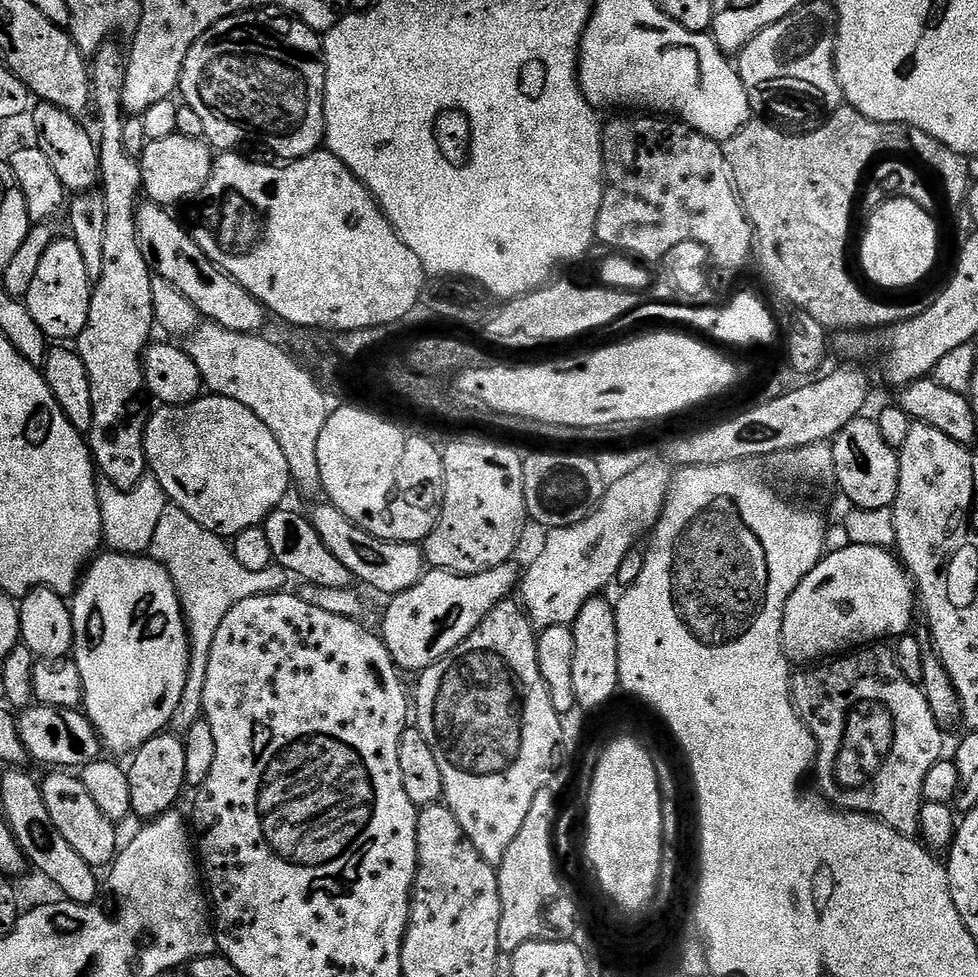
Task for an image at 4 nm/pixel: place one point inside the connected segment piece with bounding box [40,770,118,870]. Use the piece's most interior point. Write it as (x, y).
(78, 819)

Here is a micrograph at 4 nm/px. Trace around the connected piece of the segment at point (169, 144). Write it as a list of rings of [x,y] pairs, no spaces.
[[[177,134],[161,140],[149,140],[138,158],[143,195],[151,203],[161,206],[180,204],[187,196],[199,197],[212,173],[213,159],[213,149],[203,139],[195,140]]]

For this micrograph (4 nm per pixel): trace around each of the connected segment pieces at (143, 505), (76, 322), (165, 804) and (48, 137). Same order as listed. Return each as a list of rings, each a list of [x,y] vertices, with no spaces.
[[[145,473],[132,489],[114,487],[108,481],[97,485],[96,494],[99,500],[99,513],[102,514],[103,543],[109,551],[124,552],[128,555],[143,555],[151,549],[155,527],[162,518],[169,499],[162,490],[161,484],[152,473]]]
[[[56,238],[43,254],[26,297],[30,314],[34,314],[34,322],[38,322],[42,334],[49,341],[72,342],[79,338],[90,318],[93,287],[94,281],[86,270],[82,250],[78,250],[71,238]]]
[[[171,730],[159,732],[150,742],[146,742],[137,750],[131,753],[129,764],[126,764],[128,781],[130,782],[130,806],[131,815],[141,816],[141,821],[154,820],[166,812],[173,811],[177,807],[180,795],[186,792],[186,746],[183,739]]]
[[[37,103],[31,109],[30,121],[36,131],[35,147],[46,154],[46,159],[58,174],[58,182],[62,182],[65,193],[79,194],[91,192],[100,184],[100,149],[97,141],[80,125],[81,121],[66,110],[53,104]]]

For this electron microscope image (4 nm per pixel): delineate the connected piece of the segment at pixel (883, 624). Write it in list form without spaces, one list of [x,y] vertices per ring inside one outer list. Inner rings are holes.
[[[845,543],[844,548],[840,548],[837,552],[829,551],[818,562],[818,566],[814,566],[814,570],[810,570],[810,574],[806,574],[802,578],[802,582],[798,586],[798,590],[794,590],[794,594],[790,594],[790,602],[786,602],[786,610],[784,611],[784,621],[782,622],[782,642],[784,643],[784,653],[786,658],[796,666],[812,666],[817,662],[827,661],[829,658],[835,657],[837,654],[847,653],[849,650],[859,649],[861,646],[871,645],[873,642],[884,642],[887,636],[891,638],[899,638],[913,627],[912,615],[918,612],[918,593],[913,585],[912,577],[908,575],[908,569],[900,563],[899,559],[889,549],[878,548],[876,546],[858,546],[857,544]]]

